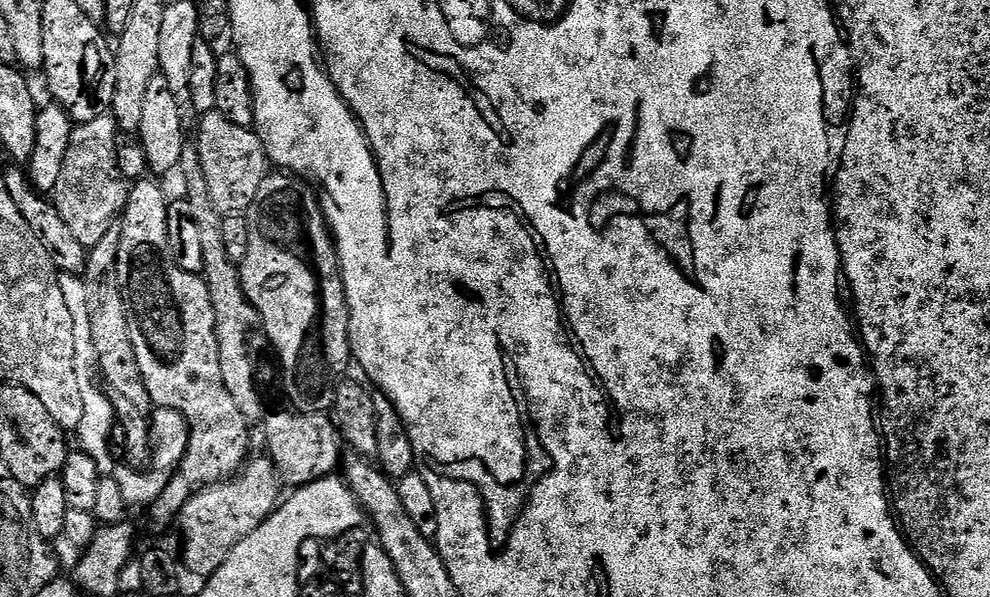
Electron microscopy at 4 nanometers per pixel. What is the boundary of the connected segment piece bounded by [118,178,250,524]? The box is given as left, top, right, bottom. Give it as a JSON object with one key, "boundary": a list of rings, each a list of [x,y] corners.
{"boundary":[[[145,178],[139,182],[131,185],[128,193],[128,204],[124,207],[122,213],[123,223],[132,224],[125,230],[124,234],[120,238],[120,245],[118,245],[118,251],[120,253],[120,262],[123,271],[126,273],[124,277],[124,291],[126,293],[126,299],[128,302],[129,318],[130,322],[130,334],[134,338],[134,354],[138,354],[138,364],[142,366],[142,372],[144,374],[144,381],[146,382],[148,395],[151,403],[156,408],[168,408],[170,410],[178,411],[185,416],[188,420],[188,424],[191,428],[191,447],[185,454],[184,459],[181,461],[178,470],[173,471],[172,480],[169,485],[159,490],[157,498],[150,505],[150,511],[152,511],[152,520],[156,524],[168,524],[172,519],[179,517],[184,511],[184,504],[190,497],[196,495],[198,492],[204,491],[206,488],[211,488],[213,484],[222,484],[226,480],[232,479],[241,468],[244,467],[246,461],[249,459],[250,453],[248,453],[248,428],[250,428],[250,422],[242,414],[242,410],[238,410],[238,406],[234,404],[234,398],[230,396],[230,390],[226,386],[226,378],[222,372],[222,362],[220,361],[220,338],[216,331],[216,319],[214,318],[214,306],[212,305],[212,299],[210,298],[210,290],[208,289],[208,283],[204,281],[203,275],[195,272],[187,272],[182,270],[182,266],[178,266],[178,262],[174,258],[172,253],[172,247],[168,245],[167,231],[161,230],[160,232],[156,228],[151,228],[148,224],[160,224],[160,226],[167,225],[168,223],[168,205],[170,203],[169,197],[164,197],[164,192],[156,184],[151,184],[151,179]]]}

